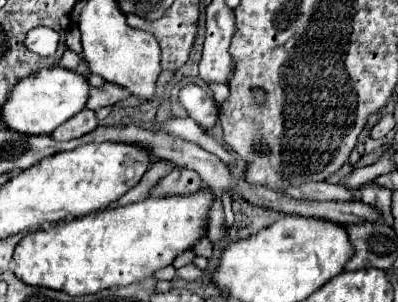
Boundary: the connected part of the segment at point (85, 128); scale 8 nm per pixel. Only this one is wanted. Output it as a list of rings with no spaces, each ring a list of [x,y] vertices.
[[[83,110],[79,112],[79,116],[73,116],[71,120],[63,122],[59,128],[55,128],[55,132],[51,134],[55,140],[63,142],[63,140],[73,140],[73,138],[79,138],[91,130],[97,128],[97,116],[93,110]]]

